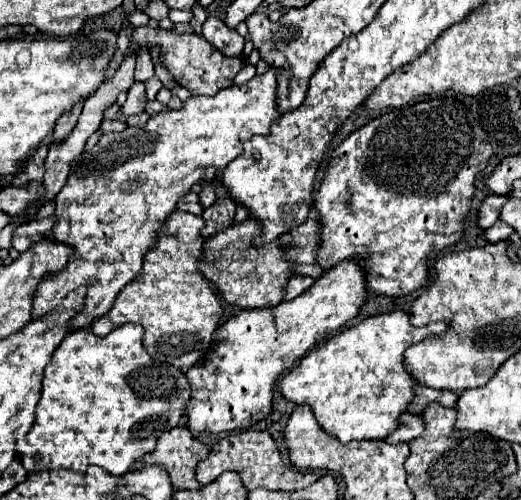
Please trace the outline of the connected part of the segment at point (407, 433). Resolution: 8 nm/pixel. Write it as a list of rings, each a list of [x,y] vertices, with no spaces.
[[[401,414],[397,418],[397,430],[391,432],[385,442],[389,444],[397,444],[397,442],[409,442],[413,440],[415,436],[419,436],[423,432],[423,422],[419,420],[417,414]]]

